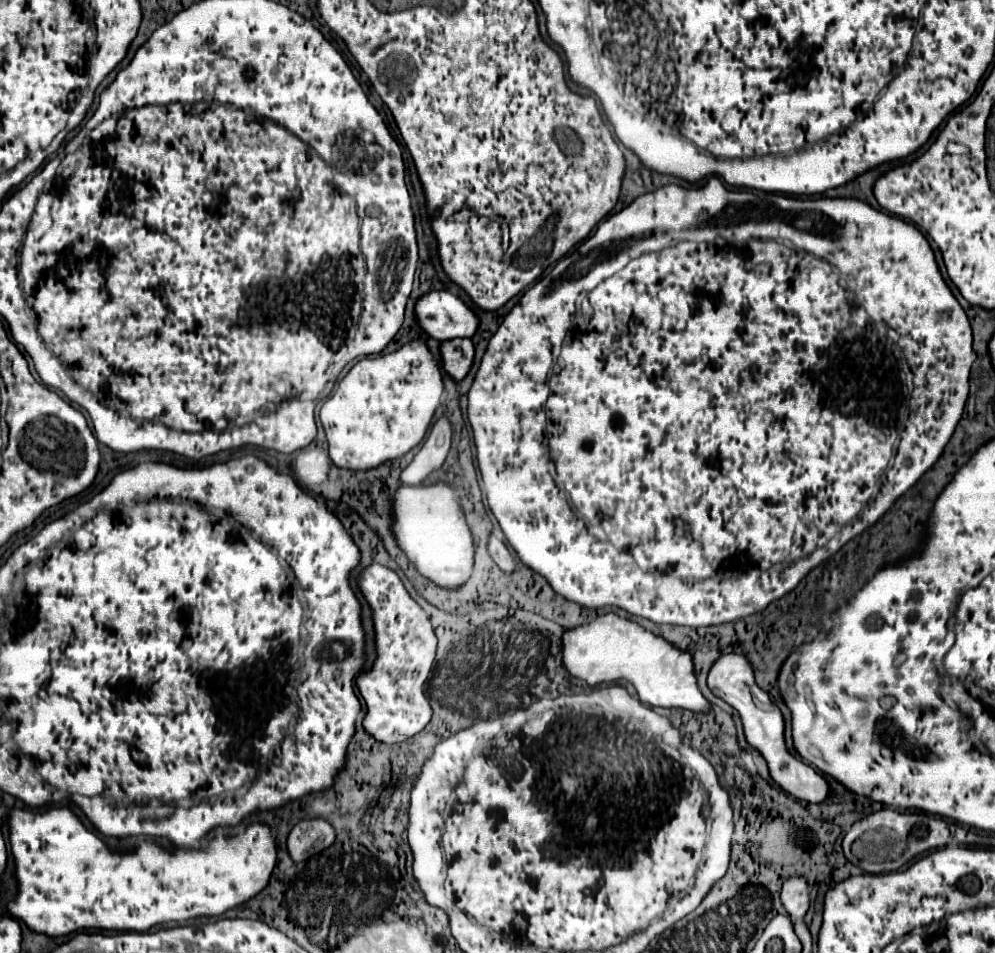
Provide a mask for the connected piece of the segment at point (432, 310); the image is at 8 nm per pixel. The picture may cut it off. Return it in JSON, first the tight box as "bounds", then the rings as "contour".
{"bounds":[414,291,478,341],"contour":[[[430,291],[418,297],[414,315],[420,329],[438,341],[472,337],[478,327],[476,313],[448,291]]]}

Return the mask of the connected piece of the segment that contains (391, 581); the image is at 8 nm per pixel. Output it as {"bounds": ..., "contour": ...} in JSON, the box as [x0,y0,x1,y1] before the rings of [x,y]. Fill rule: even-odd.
{"bounds":[356,565,436,743],"contour":[[[370,565],[362,571],[360,589],[370,603],[374,611],[374,627],[376,627],[376,665],[370,671],[364,671],[356,679],[356,687],[360,695],[366,701],[368,713],[364,717],[364,729],[366,733],[374,735],[382,743],[400,743],[410,739],[412,735],[420,733],[428,721],[431,721],[433,710],[430,706],[429,697],[426,691],[426,683],[430,677],[430,671],[434,667],[436,659],[436,635],[432,629],[432,623],[424,609],[410,597],[402,583],[399,575],[382,565]]]}

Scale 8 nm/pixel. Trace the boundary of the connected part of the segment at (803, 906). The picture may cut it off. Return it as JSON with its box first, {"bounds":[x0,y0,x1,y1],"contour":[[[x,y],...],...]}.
{"bounds":[780,879,810,919],"contour":[[[788,879],[782,887],[780,899],[784,901],[784,909],[792,919],[802,919],[808,911],[810,897],[808,897],[808,885],[806,879]]]}

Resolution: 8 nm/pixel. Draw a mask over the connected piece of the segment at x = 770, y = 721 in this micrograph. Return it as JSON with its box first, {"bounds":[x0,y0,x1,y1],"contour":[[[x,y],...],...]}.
{"bounds":[708,653,828,803],"contour":[[[736,653],[722,655],[710,669],[708,687],[716,697],[724,699],[740,715],[748,745],[752,745],[766,759],[770,777],[786,793],[794,795],[796,799],[810,801],[810,803],[820,803],[826,799],[826,795],[828,795],[826,779],[822,775],[818,775],[810,765],[802,763],[800,759],[796,759],[794,755],[788,753],[786,743],[784,743],[784,717],[782,717],[780,709],[776,705],[772,705],[768,695],[754,683],[752,667],[748,665],[748,659],[744,655],[736,655]]]}

